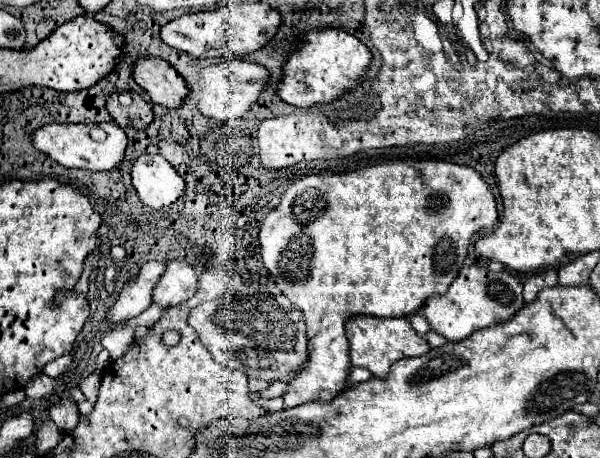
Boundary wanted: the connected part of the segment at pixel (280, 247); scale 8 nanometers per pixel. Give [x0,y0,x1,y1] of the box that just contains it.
[250,159,498,409]

